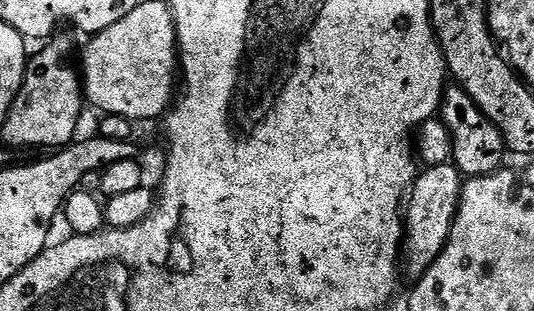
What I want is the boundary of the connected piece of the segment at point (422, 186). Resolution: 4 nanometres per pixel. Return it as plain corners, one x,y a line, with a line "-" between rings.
444,164
427,166
411,185
405,198
405,254
409,256
405,270
412,274
412,279
418,280
429,269
447,243
464,181
455,165

